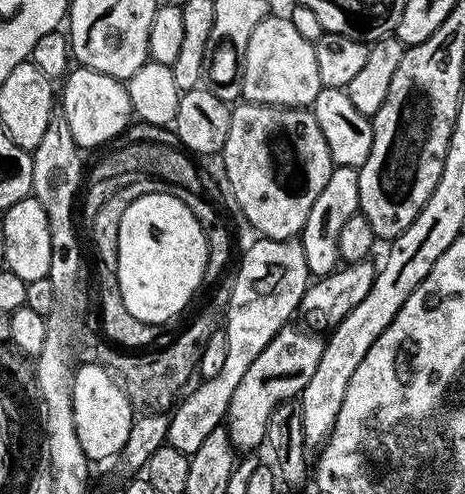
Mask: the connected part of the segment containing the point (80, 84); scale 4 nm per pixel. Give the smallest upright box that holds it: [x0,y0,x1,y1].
[60,67,132,150]

